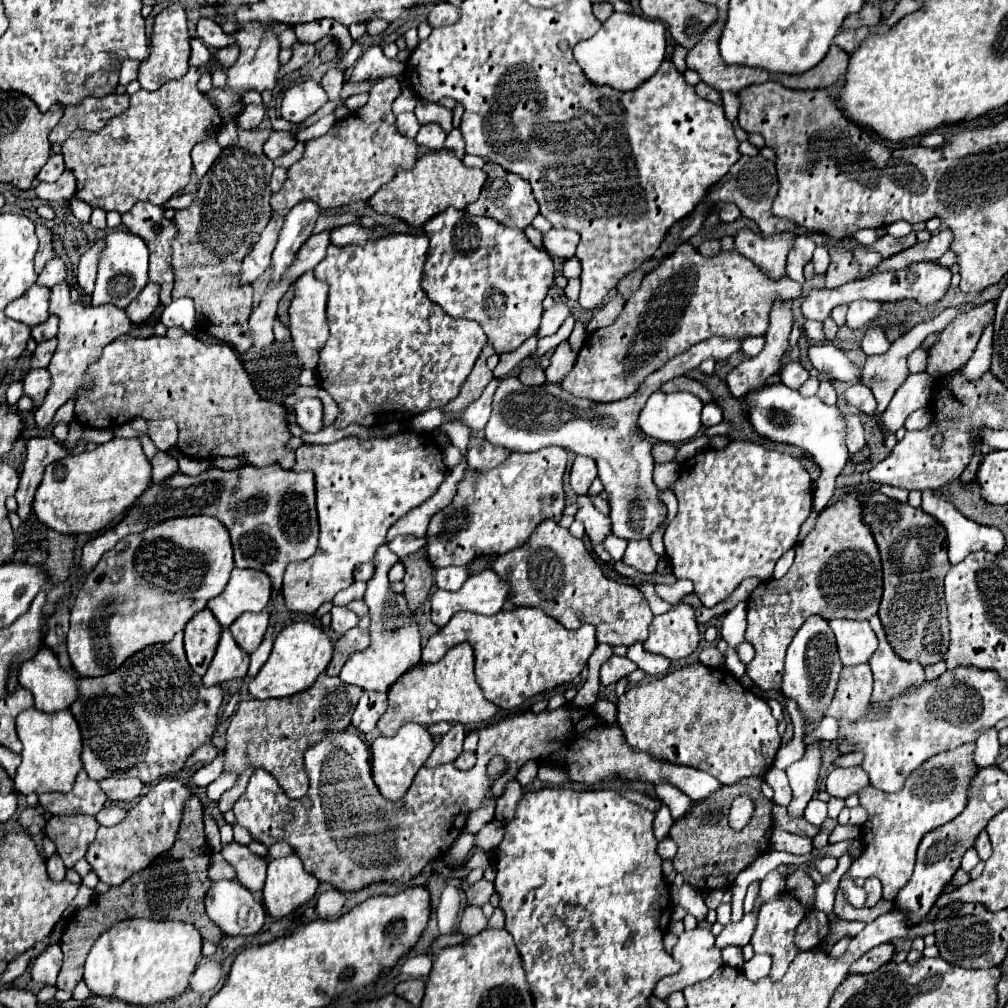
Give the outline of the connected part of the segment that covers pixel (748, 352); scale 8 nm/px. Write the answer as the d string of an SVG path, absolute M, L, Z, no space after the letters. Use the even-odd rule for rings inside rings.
M745 338L743 342L741 342L741 352L745 354L745 356L757 356L761 350L763 350L763 344L765 344L765 340L763 338Z

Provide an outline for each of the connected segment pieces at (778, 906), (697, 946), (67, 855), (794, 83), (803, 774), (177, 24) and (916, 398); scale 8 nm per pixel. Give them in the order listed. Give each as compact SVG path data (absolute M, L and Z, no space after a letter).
M781 894L781 898L763 904L759 910L759 922L757 922L755 934L751 938L751 946L755 952L763 952L763 954L769 954L773 958L773 966L771 966L773 980L783 978L783 974L787 972L787 966L793 962L793 958L799 952L793 944L793 934L795 934L795 928L799 926L799 922L803 920L803 916L805 914L803 914L801 904L789 894Z
M697 926L695 930L685 930L679 936L671 954L673 960L681 964L681 970L657 982L653 994L661 1000L667 998L671 992L683 990L689 984L709 978L723 964L721 950L715 946L715 936L705 926Z
M53 816L45 826L45 834L55 842L65 866L71 868L85 856L89 844L95 840L97 828L99 822L95 816Z
M833 44L829 48L827 56L819 62L817 68L811 68L803 74L795 74L795 76L791 76L791 74L773 74L771 78L781 82L783 86L795 88L795 90L825 88L825 86L831 86L839 76L845 74L847 62L849 62L849 54Z
M813 742L807 746L805 756L799 762L793 762L785 772L789 776L791 782L791 790L793 790L793 800L787 806L789 818L797 820L803 818L805 806L809 804L809 800L815 796L817 790L817 776L819 776L819 768L821 768L821 754L819 754L819 744Z
M179 2L169 4L155 16L153 34L151 34L151 48L149 58L139 64L139 84L145 90L157 90L169 80L181 78L189 68L189 54L191 54L191 36L187 28L187 16Z
M909 374L907 380L897 388L893 400L889 402L887 410L883 412L883 422L889 432L895 432L903 426L905 418L929 404L929 374Z

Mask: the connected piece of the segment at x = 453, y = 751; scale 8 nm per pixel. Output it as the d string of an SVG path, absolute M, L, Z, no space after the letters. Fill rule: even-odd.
M453 724L451 730L435 746L435 750L431 752L431 758L425 762L425 766L427 768L435 768L435 766L441 766L441 764L453 762L463 752L463 738L465 738L463 726L461 724Z

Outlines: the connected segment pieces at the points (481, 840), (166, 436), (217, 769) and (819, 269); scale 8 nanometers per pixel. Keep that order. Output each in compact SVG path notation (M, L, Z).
M493 820L489 824L485 824L479 832L477 832L477 842L475 842L475 848L477 850L493 850L503 838L503 824L499 820Z
M159 418L149 422L149 436L155 442L155 446L163 452L177 444L177 434L177 424L171 418Z
M223 750L213 762L201 766L201 768L195 772L195 776L193 776L193 784L195 784L195 786L207 786L207 784L211 784L211 782L221 774L223 760L225 760L225 750Z
M817 248L811 262L813 262L813 266L815 266L815 274L825 274L825 270L827 270L827 266L829 266L827 248Z

